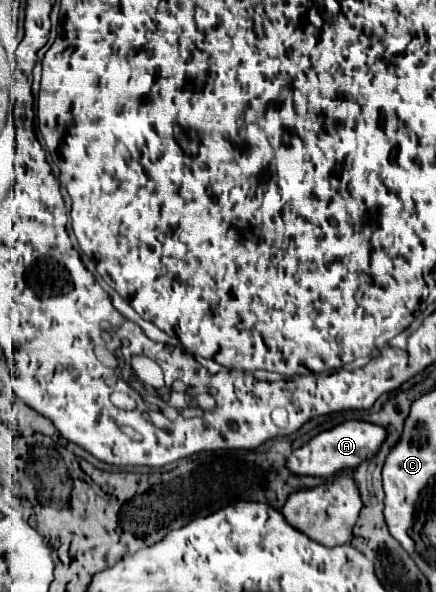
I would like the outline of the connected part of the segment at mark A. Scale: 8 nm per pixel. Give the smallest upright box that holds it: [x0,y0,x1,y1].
[285,420,387,478]

